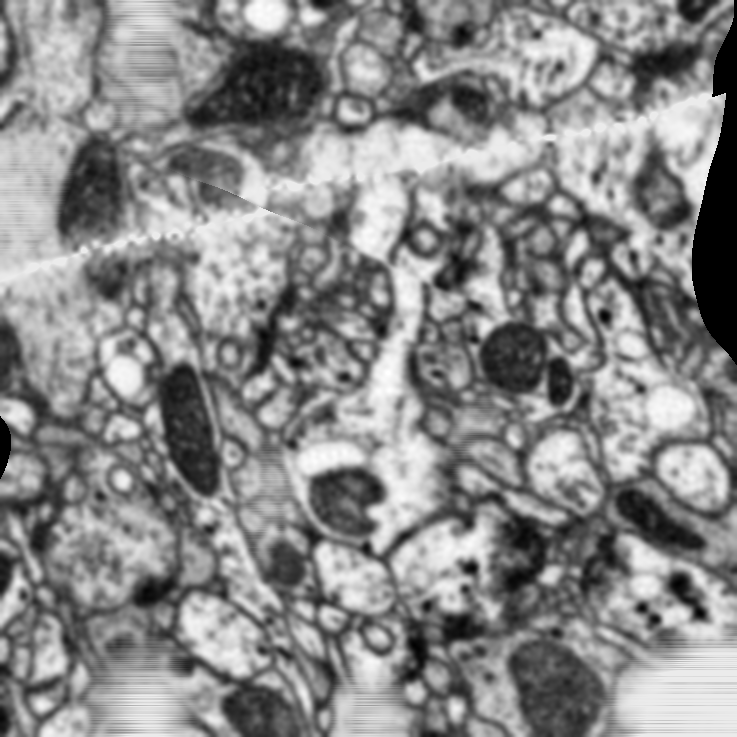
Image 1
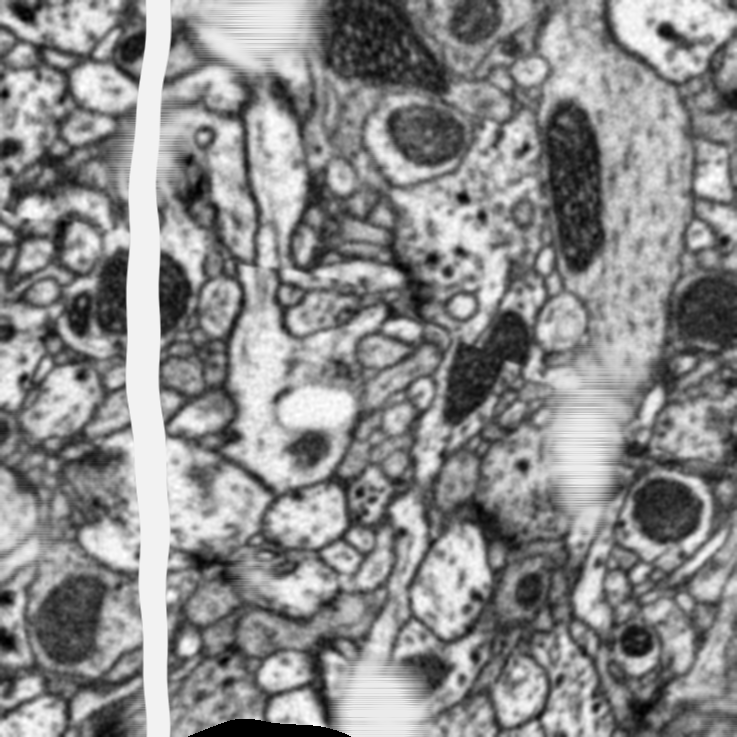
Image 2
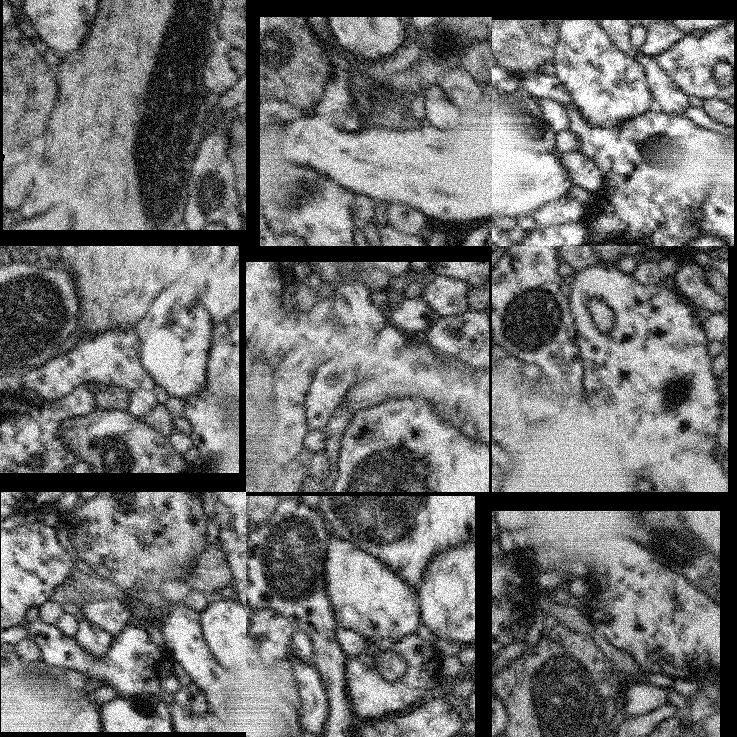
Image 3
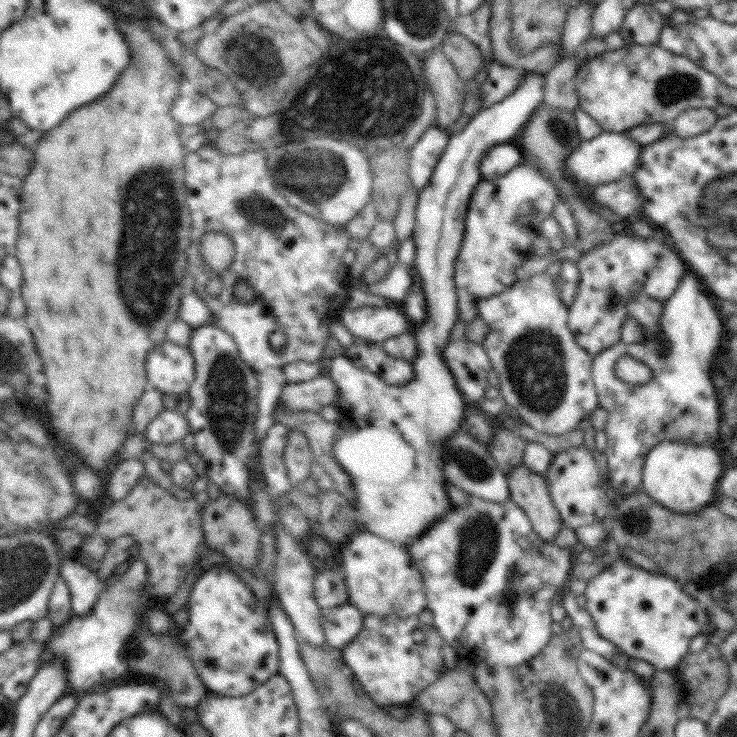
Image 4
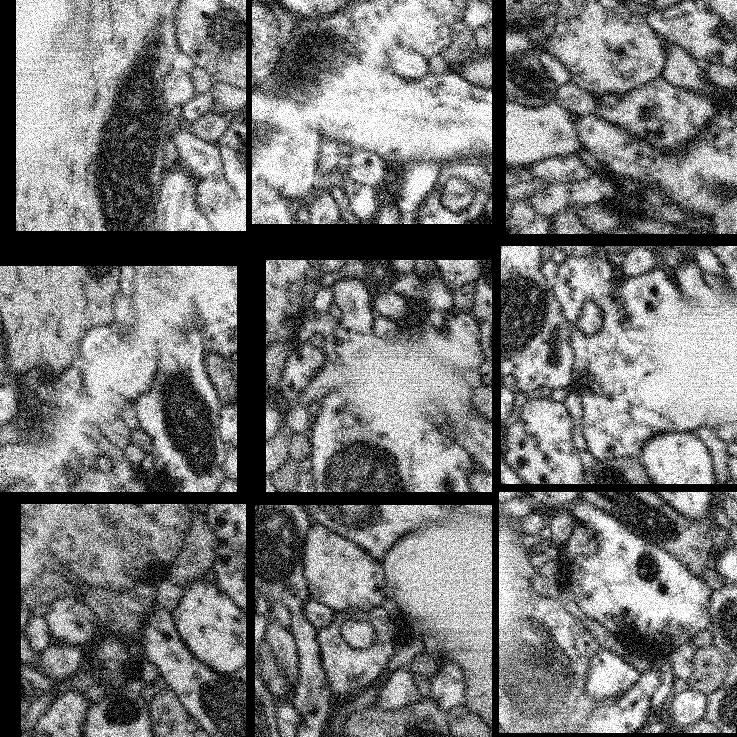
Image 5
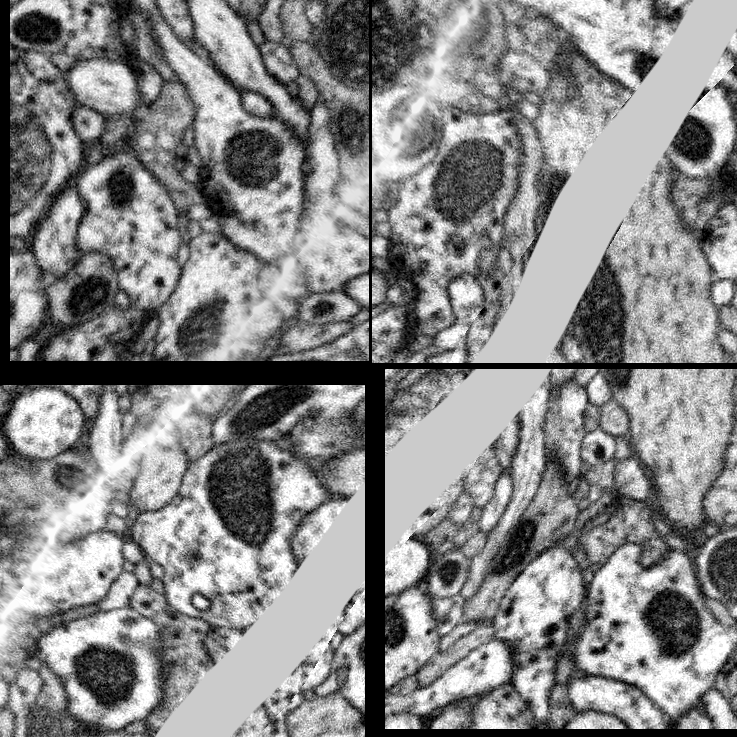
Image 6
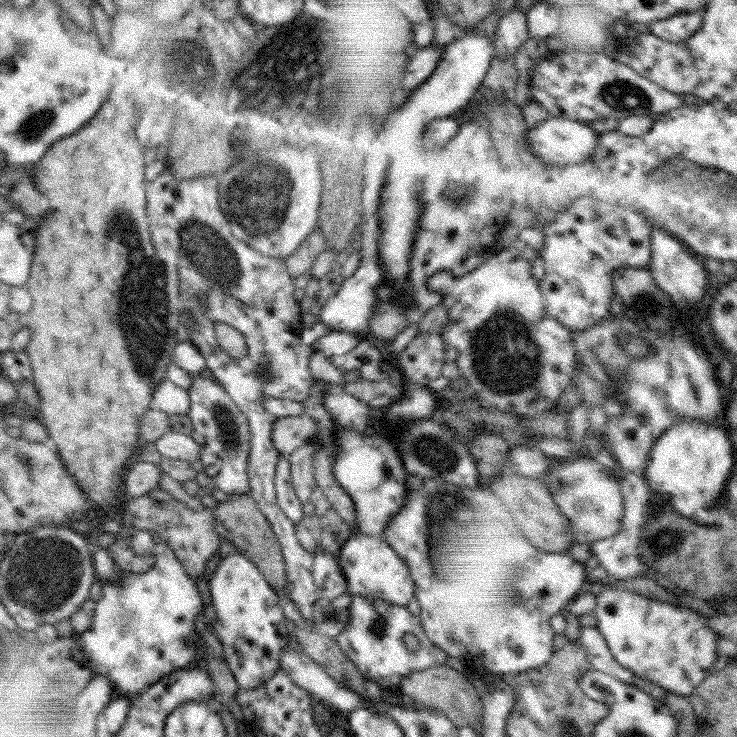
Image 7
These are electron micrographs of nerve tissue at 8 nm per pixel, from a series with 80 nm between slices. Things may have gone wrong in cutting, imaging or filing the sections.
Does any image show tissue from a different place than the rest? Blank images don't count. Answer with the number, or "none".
none

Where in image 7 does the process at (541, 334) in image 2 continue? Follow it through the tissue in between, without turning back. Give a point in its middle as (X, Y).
(172, 400)

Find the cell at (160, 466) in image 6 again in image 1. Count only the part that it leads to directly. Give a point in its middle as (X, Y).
(492, 454)

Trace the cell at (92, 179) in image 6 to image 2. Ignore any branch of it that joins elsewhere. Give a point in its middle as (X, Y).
(78, 248)

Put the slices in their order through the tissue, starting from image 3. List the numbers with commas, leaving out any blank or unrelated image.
3, 5, 1, 2, 4, 7, 6

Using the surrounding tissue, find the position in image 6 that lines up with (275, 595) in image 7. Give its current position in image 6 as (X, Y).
(505, 599)

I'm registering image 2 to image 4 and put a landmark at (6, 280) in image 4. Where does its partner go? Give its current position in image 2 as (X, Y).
(702, 244)

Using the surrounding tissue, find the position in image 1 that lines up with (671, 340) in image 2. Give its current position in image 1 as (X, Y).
(10, 384)

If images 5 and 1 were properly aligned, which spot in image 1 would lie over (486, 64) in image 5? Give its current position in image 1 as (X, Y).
(432, 95)

